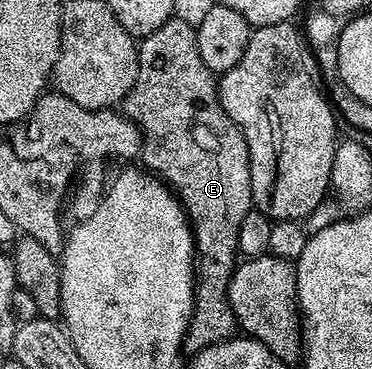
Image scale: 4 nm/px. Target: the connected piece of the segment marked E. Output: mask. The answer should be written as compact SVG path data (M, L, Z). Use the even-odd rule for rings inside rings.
M173 16L158 28L150 37L143 39L139 43L139 66L137 68L137 80L133 88L122 101L122 110L127 117L131 118L140 128L144 135L144 147L140 149L139 157L144 158L143 165L151 173L161 177L173 190L176 191L176 197L184 205L184 211L188 214L188 220L192 228L192 236L196 239L196 258L198 259L198 281L196 284L196 304L192 311L192 319L188 325L188 334L184 337L183 349L188 352L205 350L207 346L213 346L216 342L227 342L229 338L237 333L236 313L232 310L232 305L228 302L228 285L232 279L232 274L236 271L238 265L238 228L242 228L242 220L246 220L248 213L254 208L252 205L252 185L250 184L250 156L248 155L248 145L244 139L244 133L226 116L226 112L220 103L220 91L218 89L217 75L213 74L206 64L202 64L202 55L198 52L198 40L196 39L196 27L190 21Z

